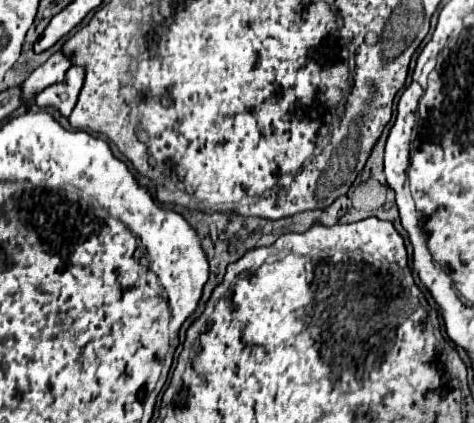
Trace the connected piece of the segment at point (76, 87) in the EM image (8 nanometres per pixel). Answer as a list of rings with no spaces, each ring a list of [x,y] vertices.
[[[70,67],[66,71],[66,79],[60,83],[54,83],[40,91],[36,95],[36,105],[38,107],[52,107],[58,109],[64,117],[68,117],[76,105],[78,93],[84,83],[84,69],[82,67]]]

